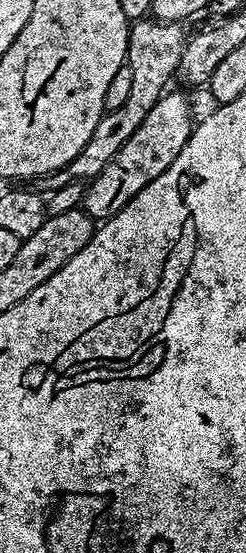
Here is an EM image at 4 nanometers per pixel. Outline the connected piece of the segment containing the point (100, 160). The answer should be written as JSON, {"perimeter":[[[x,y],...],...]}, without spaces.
{"perimeter":[[[149,16],[130,25],[129,43],[125,53],[125,61],[131,68],[131,89],[127,100],[123,100],[119,108],[108,111],[99,120],[99,124],[95,124],[91,140],[87,140],[87,144],[79,152],[79,156],[75,156],[75,160],[71,160],[64,168],[55,170],[52,174],[40,174],[38,178],[32,179],[32,189],[42,196],[47,196],[53,190],[63,188],[65,184],[95,179],[99,172],[103,172],[103,168],[107,168],[107,164],[116,156],[119,148],[123,148],[123,144],[131,140],[135,128],[143,124],[147,112],[151,112],[151,108],[155,108],[155,104],[159,104],[159,100],[170,89],[169,81],[174,81],[179,60],[187,45],[185,28],[180,22],[158,22]]]}

